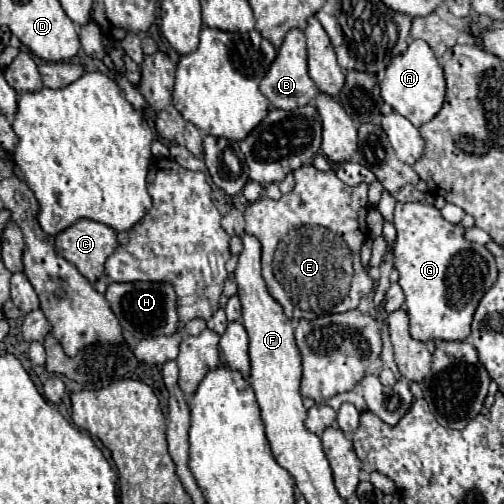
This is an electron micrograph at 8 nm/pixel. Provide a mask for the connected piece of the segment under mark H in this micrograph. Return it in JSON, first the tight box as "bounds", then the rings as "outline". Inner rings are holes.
{"bounds":[104,282,180,340],"outline":[[[112,282],[104,296],[110,302],[112,312],[120,320],[120,326],[136,340],[172,336],[180,330],[178,296],[174,292],[174,286],[168,282]]]}

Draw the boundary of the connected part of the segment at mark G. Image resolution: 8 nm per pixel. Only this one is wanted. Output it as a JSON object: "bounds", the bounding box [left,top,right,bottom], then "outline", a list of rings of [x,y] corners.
{"bounds":[394,202,498,342],"outline":[[[396,202],[394,226],[398,232],[394,248],[394,268],[400,272],[398,284],[406,294],[406,312],[410,318],[410,336],[418,342],[464,342],[470,336],[472,316],[482,300],[482,296],[494,286],[498,278],[496,260],[486,250],[486,246],[472,244],[464,238],[464,226],[452,224],[442,218],[440,210],[430,204]]]}

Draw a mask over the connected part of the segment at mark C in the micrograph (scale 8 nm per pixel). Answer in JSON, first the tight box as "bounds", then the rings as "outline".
{"bounds":[54,220,118,284],"outline":[[[78,220],[54,238],[56,252],[72,262],[92,284],[104,274],[104,262],[118,248],[116,232],[94,220]]]}

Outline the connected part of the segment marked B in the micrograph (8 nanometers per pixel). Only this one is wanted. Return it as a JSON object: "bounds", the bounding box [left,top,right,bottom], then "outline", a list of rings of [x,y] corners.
{"bounds":[262,28,318,110],"outline":[[[294,28],[286,34],[284,44],[278,48],[278,56],[274,60],[274,64],[270,66],[270,70],[266,72],[266,76],[262,78],[262,94],[268,98],[268,102],[274,108],[282,108],[282,110],[290,110],[290,108],[298,108],[304,104],[310,104],[316,96],[318,96],[318,88],[314,86],[314,82],[308,76],[308,64],[306,64],[306,36],[302,30]]]}

